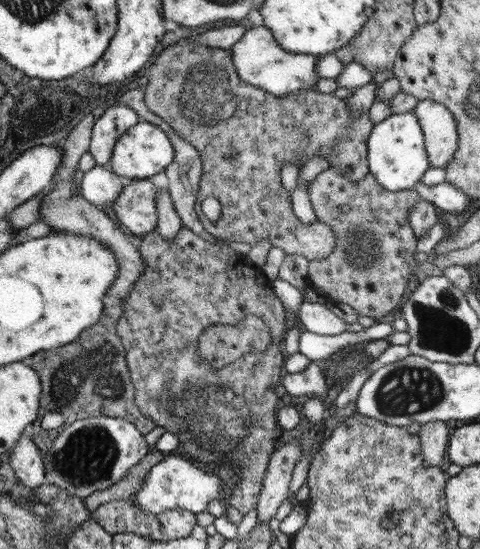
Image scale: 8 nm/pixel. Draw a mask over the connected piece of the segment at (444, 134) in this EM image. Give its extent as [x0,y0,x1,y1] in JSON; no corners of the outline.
[412,99,458,167]

